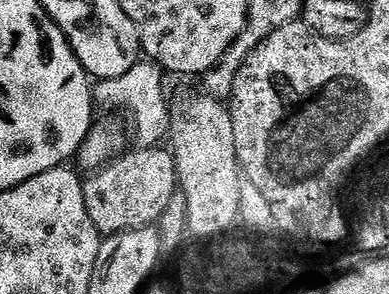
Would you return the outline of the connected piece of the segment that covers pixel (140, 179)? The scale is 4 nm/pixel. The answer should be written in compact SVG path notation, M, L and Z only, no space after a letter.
M164 147L134 149L133 153L125 152L103 169L95 170L89 176L92 178L83 182L86 211L90 211L90 219L102 235L155 226L178 195L176 160L171 152Z

